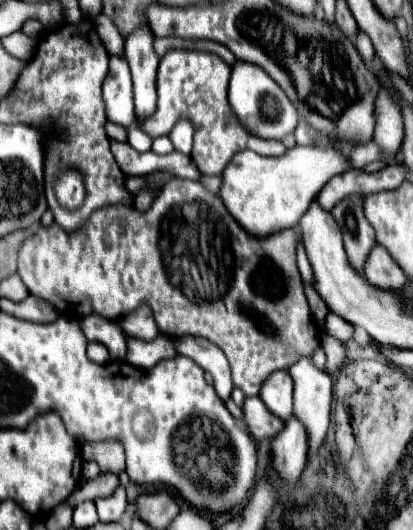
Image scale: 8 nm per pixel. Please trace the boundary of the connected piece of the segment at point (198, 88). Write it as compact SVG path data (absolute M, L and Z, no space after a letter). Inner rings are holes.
M172 49L160 59L158 65L156 111L144 121L136 119L136 123L150 137L158 137L158 135L168 135L182 117L188 117L194 123L194 133L196 133L192 147L192 161L204 175L220 175L224 165L228 165L228 161L232 159L232 155L242 149L252 149L258 155L268 155L268 157L284 155L288 149L284 147L282 141L260 139L242 127L242 123L228 105L228 81L230 81L230 65L224 63L220 57L212 53Z

